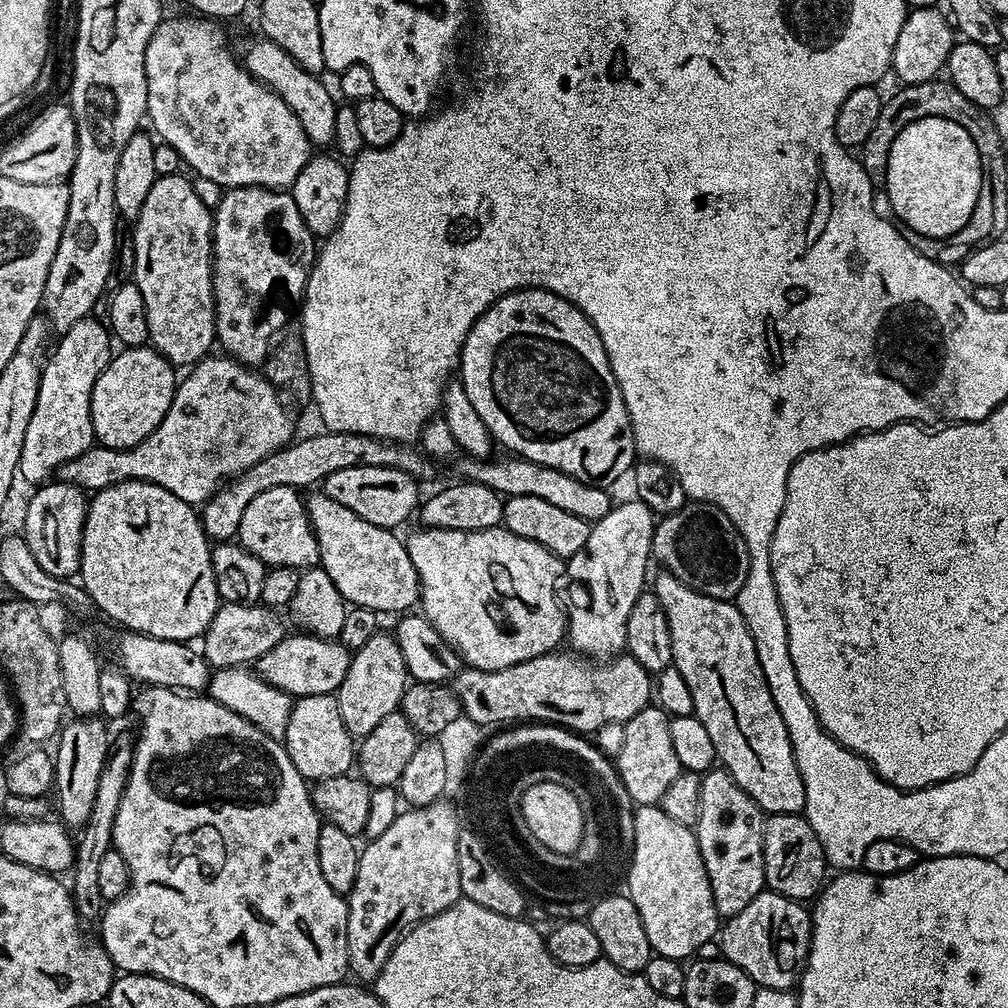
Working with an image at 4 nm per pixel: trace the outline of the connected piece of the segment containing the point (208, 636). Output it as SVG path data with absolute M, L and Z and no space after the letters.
M225 604L214 614L210 626L203 634L202 653L213 669L239 668L255 665L266 650L278 646L286 634L284 620L279 611L265 608L263 604Z

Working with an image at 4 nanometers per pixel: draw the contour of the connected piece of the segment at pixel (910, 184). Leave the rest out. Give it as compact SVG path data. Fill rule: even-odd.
M924 117L918 118L917 121L910 122L896 138L894 138L893 146L890 148L889 168L886 183L886 191L888 190L888 200L892 203L892 208L896 211L895 219L900 224L910 226L913 232L918 234L926 234L930 238L938 238L943 240L945 236L955 236L962 230L962 226L966 226L966 222L970 218L970 214L974 214L974 202L978 202L978 190L982 185L983 167L980 165L978 147L974 144L970 134L966 132L958 123L948 120L945 117Z

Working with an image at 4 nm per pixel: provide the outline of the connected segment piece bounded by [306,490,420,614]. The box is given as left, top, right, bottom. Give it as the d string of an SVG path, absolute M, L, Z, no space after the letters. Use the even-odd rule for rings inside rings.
M322 490L307 493L308 517L318 538L319 567L330 574L334 586L349 605L369 608L378 614L404 614L417 607L420 598L420 579L410 562L408 545L390 528L374 526L366 518L358 518L354 510L346 510L342 502L334 502Z

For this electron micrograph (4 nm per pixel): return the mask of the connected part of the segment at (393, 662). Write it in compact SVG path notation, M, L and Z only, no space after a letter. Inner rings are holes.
M377 630L360 648L352 652L350 670L342 678L342 686L335 692L338 710L342 710L342 722L353 738L363 738L386 718L386 714L397 711L400 699L410 683L406 658L398 646L395 635Z

